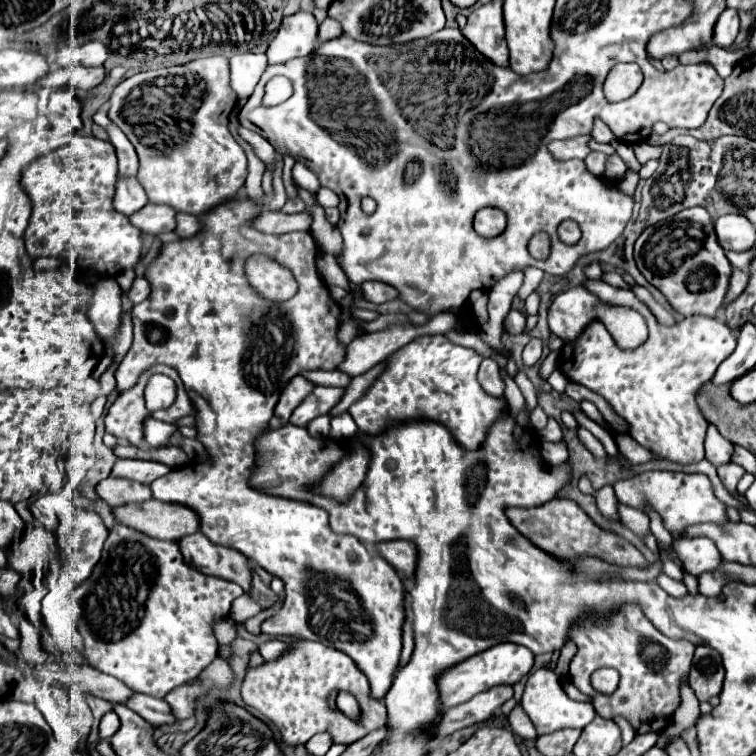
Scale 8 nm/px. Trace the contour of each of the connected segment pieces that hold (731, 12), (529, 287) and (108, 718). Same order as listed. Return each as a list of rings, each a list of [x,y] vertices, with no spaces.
[[[724,9],[722,15],[718,17],[718,21],[716,21],[714,39],[712,39],[712,43],[708,47],[712,47],[712,45],[716,45],[716,47],[732,45],[738,31],[740,31],[740,19],[738,19],[736,9]]]
[[[536,267],[524,269],[524,285],[520,287],[518,295],[520,295],[522,299],[526,299],[526,297],[528,297],[528,295],[538,287],[538,283],[540,283],[542,275],[544,275],[544,271],[540,271],[540,269],[536,269]]]
[[[114,711],[106,713],[100,720],[98,726],[98,732],[100,739],[108,739],[116,729],[120,726],[120,720],[118,715]]]

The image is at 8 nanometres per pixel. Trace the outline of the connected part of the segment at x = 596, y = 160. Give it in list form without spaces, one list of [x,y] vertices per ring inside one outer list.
[[[592,151],[584,161],[586,161],[590,173],[594,173],[596,177],[602,177],[604,175],[604,163],[606,163],[606,155],[604,153],[594,153]]]

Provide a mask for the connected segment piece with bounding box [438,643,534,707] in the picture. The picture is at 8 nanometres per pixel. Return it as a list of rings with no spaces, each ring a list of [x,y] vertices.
[[[498,643],[470,659],[466,659],[464,663],[452,667],[450,671],[446,671],[440,679],[438,679],[438,689],[440,689],[440,699],[444,707],[456,707],[460,703],[466,703],[468,699],[472,699],[476,693],[482,693],[486,689],[490,689],[492,685],[500,685],[500,683],[516,683],[518,679],[522,679],[534,665],[534,655],[522,647],[522,645],[514,645],[514,643]]]

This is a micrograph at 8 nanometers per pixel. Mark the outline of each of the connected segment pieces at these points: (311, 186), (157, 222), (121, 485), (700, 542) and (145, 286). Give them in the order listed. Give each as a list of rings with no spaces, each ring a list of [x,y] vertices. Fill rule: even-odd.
[[[296,161],[294,169],[292,169],[292,177],[294,177],[294,181],[296,181],[300,187],[304,187],[304,189],[310,191],[310,193],[316,193],[318,187],[320,187],[316,175],[314,175],[302,161]]]
[[[148,203],[148,205],[144,205],[138,213],[134,213],[134,217],[128,217],[128,219],[130,219],[130,223],[132,223],[134,227],[138,227],[142,233],[158,235],[158,233],[162,233],[162,231],[172,231],[172,229],[176,227],[174,215],[176,215],[176,211],[170,209],[168,205]]]
[[[106,477],[104,481],[100,481],[96,485],[96,493],[102,501],[106,501],[110,507],[118,507],[118,505],[126,505],[126,503],[140,503],[152,497],[150,487],[142,485],[142,483],[134,483],[134,481],[126,481],[126,479],[114,479],[114,477]]]
[[[708,537],[678,539],[674,541],[674,551],[685,570],[694,575],[698,575],[700,571],[710,571],[722,561],[722,555],[718,553],[714,541],[710,541]]]
[[[136,277],[132,289],[128,291],[128,299],[132,301],[132,305],[142,303],[146,297],[150,295],[150,283],[144,277]]]

